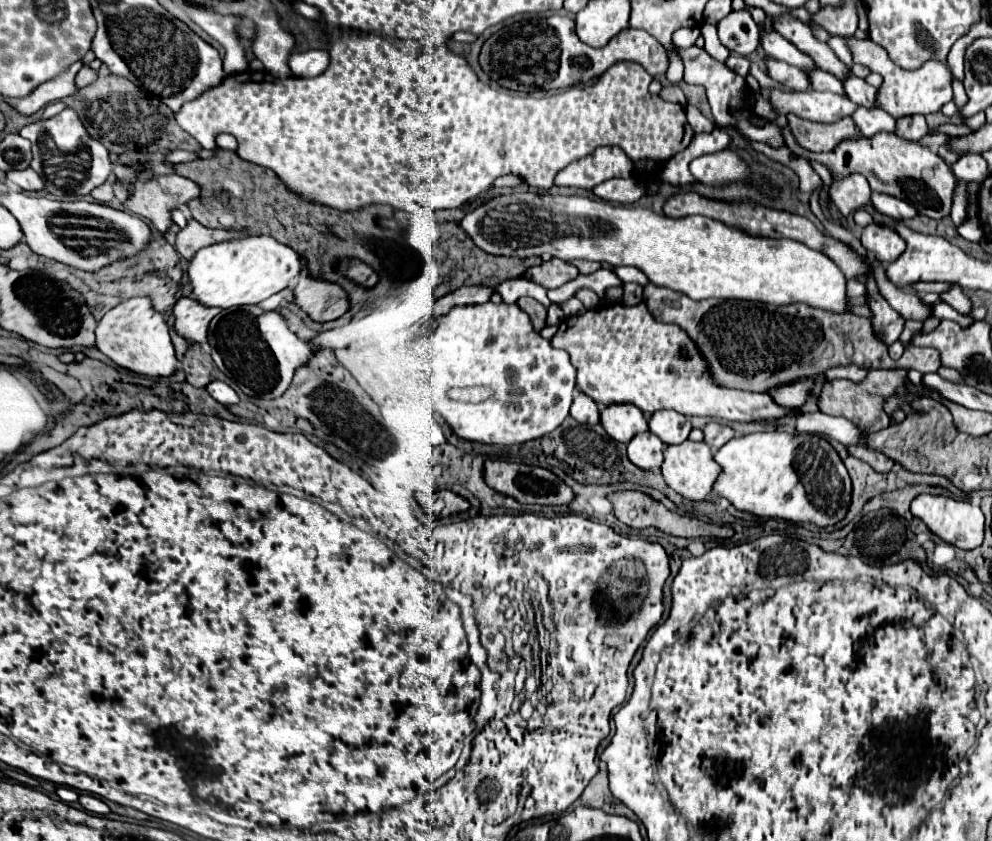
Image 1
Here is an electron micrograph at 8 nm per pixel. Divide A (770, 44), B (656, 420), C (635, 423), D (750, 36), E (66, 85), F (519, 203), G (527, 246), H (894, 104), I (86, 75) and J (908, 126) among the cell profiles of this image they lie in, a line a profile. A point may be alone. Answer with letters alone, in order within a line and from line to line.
A
B
C
D
E
F G
H
I
J

